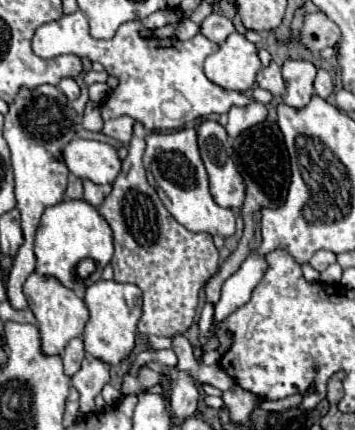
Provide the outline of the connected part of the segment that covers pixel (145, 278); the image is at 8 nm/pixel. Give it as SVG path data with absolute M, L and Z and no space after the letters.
M137 122L129 144L129 156L123 160L121 174L113 182L111 194L99 206L99 214L113 230L115 254L111 266L115 270L115 280L137 284L143 292L143 314L137 330L173 338L193 324L199 292L205 282L215 276L219 254L209 234L195 234L181 226L149 186L141 160L145 152L145 136L147 130Z

